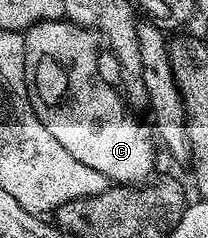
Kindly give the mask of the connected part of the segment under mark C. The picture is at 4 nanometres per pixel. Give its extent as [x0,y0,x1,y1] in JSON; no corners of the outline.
[23,19,157,187]

